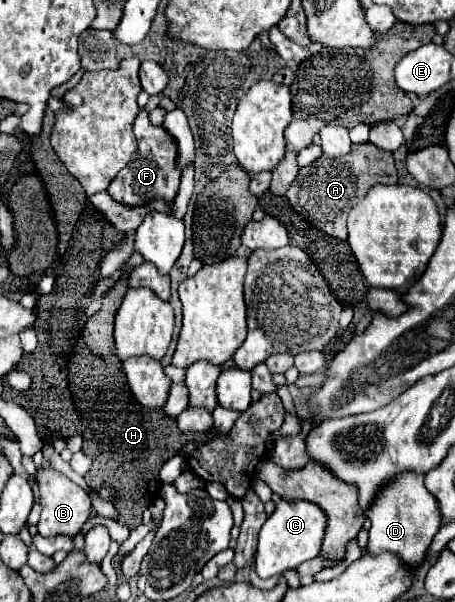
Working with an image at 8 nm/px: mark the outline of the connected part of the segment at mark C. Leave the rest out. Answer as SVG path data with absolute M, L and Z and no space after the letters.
M281 500L259 532L259 548L255 556L255 570L259 578L271 578L275 574L283 574L289 568L295 570L299 564L319 556L323 534L325 534L325 514L321 512L321 508L305 500L297 502Z

